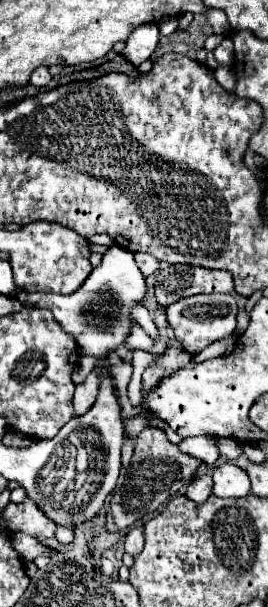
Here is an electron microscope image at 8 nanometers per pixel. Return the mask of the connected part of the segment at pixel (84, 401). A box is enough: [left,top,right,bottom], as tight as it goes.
[73,372,99,416]

